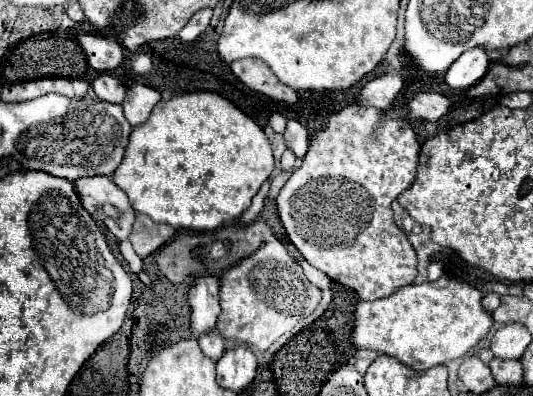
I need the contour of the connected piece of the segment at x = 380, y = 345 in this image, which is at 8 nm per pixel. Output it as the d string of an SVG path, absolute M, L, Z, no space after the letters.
M443 275L441 279L433 283L407 285L403 289L397 289L397 293L385 299L357 303L355 305L355 329L353 329L351 341L359 349L375 349L379 353L399 359L411 369L425 371L429 367L443 365L447 361L469 355L471 349L487 335L487 331L493 327L493 315L483 307L481 299L483 299L483 293L479 289L449 275Z

